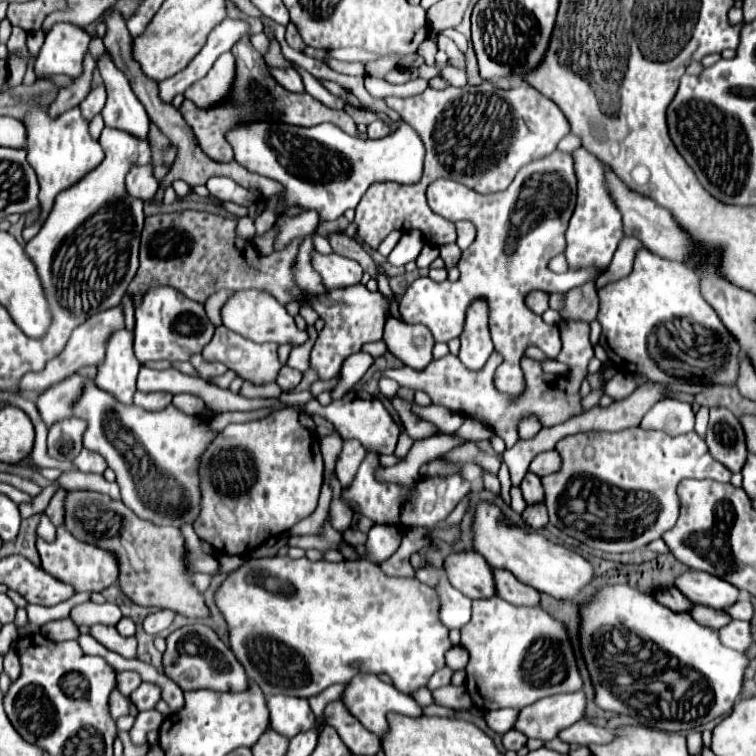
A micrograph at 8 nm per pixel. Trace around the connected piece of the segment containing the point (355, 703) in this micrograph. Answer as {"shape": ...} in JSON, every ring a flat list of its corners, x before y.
{"shape":[[361,673,355,679,351,679,347,685,347,691,343,695,343,701,349,707,349,711,363,723,363,727,367,731,375,733,379,739,383,739,383,735,387,735,387,731,389,731,387,713,401,713,401,715,409,715,409,717,423,715,423,707,411,695,403,695,391,683,385,683,377,675,371,675,371,673]]}

